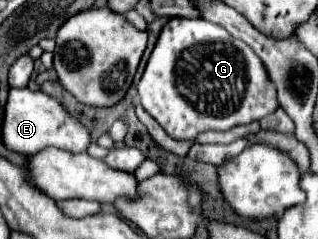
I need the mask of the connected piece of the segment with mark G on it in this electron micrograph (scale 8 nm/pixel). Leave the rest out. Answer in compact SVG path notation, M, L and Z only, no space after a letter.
M167 20L137 88L143 108L175 140L191 140L205 130L251 124L279 106L275 86L257 54L207 20Z

